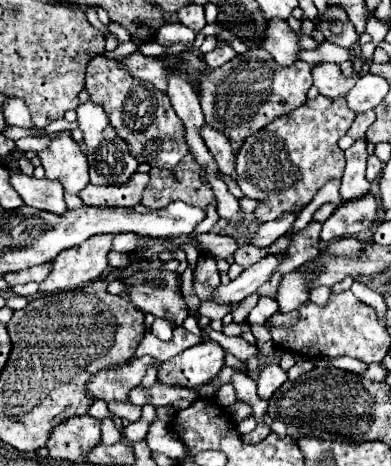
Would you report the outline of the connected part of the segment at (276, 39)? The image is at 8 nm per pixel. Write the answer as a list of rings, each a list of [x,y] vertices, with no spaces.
[[[268,20],[268,40],[264,40],[264,48],[282,66],[294,64],[302,52],[298,34],[284,20]]]

